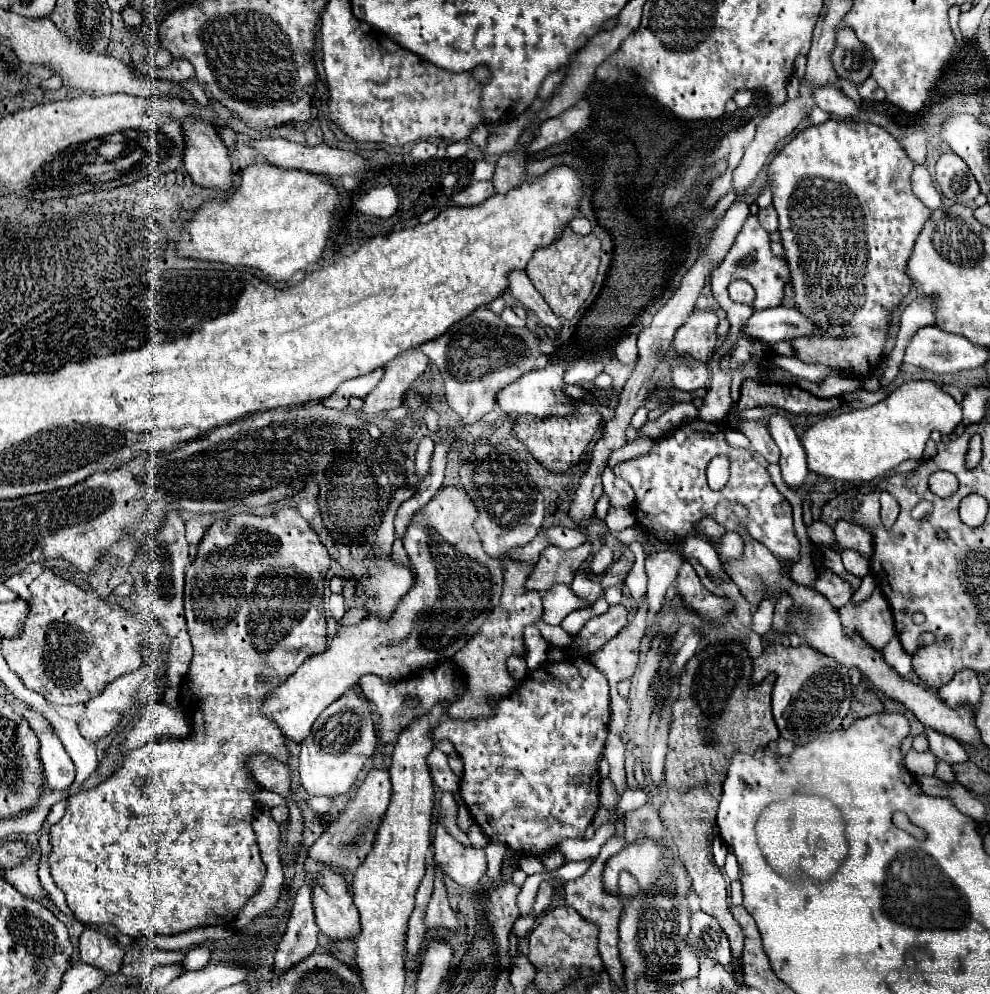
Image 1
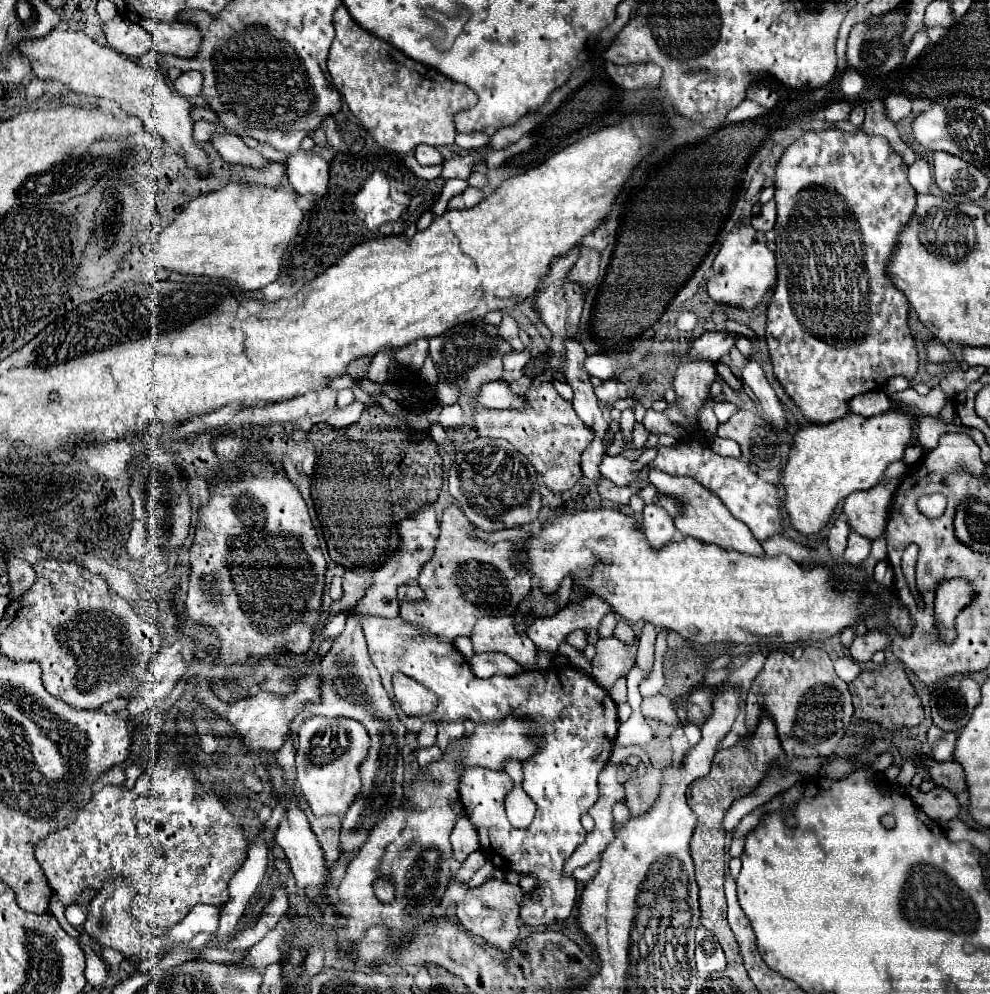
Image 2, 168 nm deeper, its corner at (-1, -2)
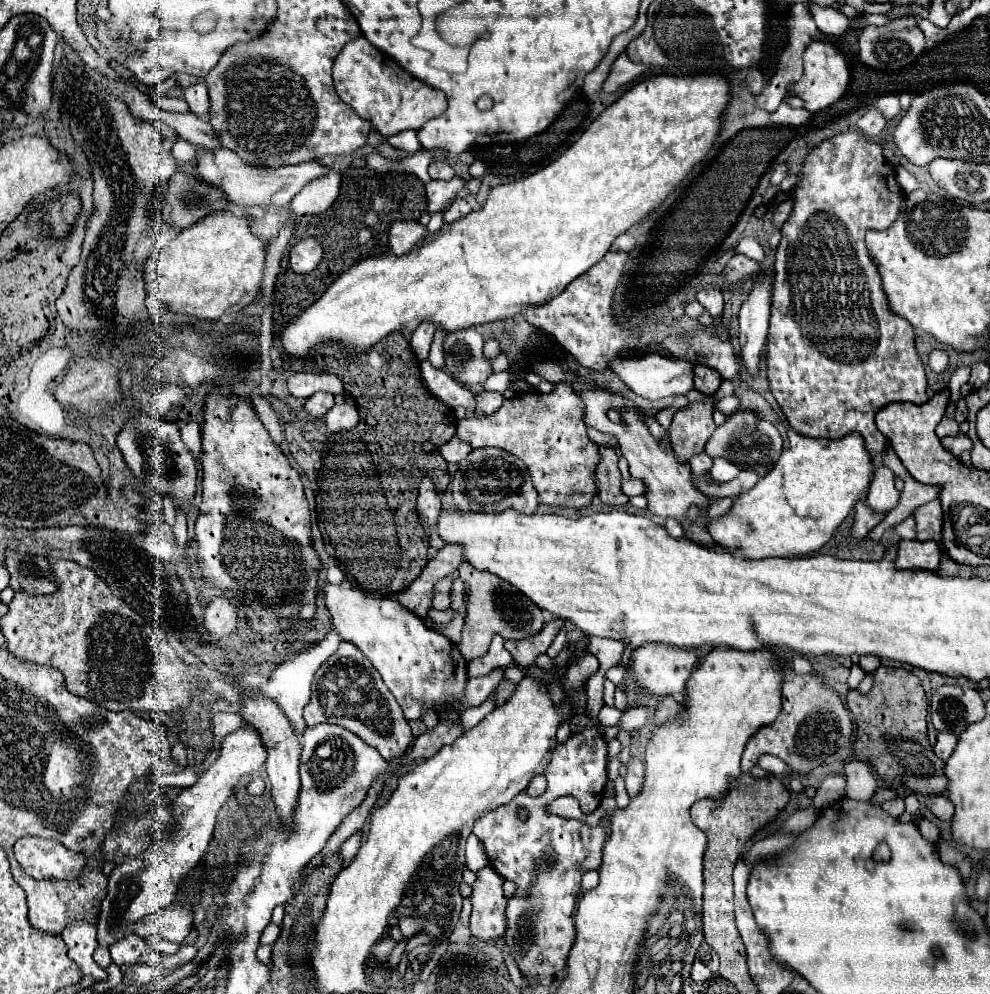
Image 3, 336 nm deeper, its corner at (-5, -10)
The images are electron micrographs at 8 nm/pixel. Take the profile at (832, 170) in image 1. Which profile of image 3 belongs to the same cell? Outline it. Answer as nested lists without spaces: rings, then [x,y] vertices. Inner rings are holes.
[[[847,131],[847,133],[839,133],[829,141],[823,141],[821,145],[817,145],[809,157],[805,159],[801,173],[797,177],[797,185],[795,185],[795,207],[789,215],[789,219],[785,221],[781,233],[783,239],[777,247],[777,255],[775,255],[775,283],[773,283],[773,309],[771,309],[771,323],[769,323],[769,335],[767,335],[767,377],[769,377],[769,389],[773,393],[773,397],[777,399],[781,411],[785,413],[791,429],[803,437],[817,437],[817,439],[843,439],[849,433],[859,433],[865,439],[867,451],[871,455],[871,459],[875,459],[877,455],[881,455],[887,447],[889,441],[885,439],[885,435],[881,435],[881,431],[875,427],[875,415],[881,407],[889,405],[891,401],[911,401],[911,403],[927,403],[927,381],[925,381],[925,371],[921,365],[921,359],[915,351],[915,335],[913,335],[913,327],[909,327],[909,323],[905,323],[905,319],[901,319],[899,315],[895,315],[889,305],[887,305],[887,297],[881,289],[881,277],[867,253],[865,247],[865,231],[867,229],[885,229],[893,223],[893,219],[899,217],[899,211],[903,207],[903,191],[899,187],[899,183],[895,181],[895,171],[893,167],[885,161],[883,157],[883,147],[877,143],[871,143],[869,139],[865,139],[865,135],[857,133],[857,131]]]

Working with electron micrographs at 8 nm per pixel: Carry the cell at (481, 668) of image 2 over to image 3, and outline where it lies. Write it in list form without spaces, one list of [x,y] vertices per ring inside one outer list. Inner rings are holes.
[[[501,669],[491,671],[487,677],[469,679],[465,685],[465,699],[461,699],[461,703],[453,703],[453,707],[445,707],[445,711],[463,711],[481,705],[489,697],[489,693],[501,683],[501,679],[503,679]]]

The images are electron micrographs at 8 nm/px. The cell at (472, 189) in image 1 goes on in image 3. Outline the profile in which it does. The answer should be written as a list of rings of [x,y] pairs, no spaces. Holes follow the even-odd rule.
[[[455,199],[445,211],[443,211],[443,221],[445,223],[453,223],[461,217],[465,217],[467,213],[471,213],[471,205],[465,199]]]

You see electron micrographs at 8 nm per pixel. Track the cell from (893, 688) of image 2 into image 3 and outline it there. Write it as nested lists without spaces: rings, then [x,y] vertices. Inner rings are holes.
[[[881,665],[869,693],[849,691],[847,709],[855,723],[853,755],[845,761],[867,761],[883,781],[897,781],[917,795],[941,795],[947,789],[943,761],[927,741],[927,699],[919,679],[905,669]]]

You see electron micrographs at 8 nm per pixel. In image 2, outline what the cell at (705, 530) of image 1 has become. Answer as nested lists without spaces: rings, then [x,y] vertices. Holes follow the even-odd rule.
[[[653,469],[649,473],[649,483],[657,487],[657,491],[677,497],[683,501],[685,511],[681,517],[675,519],[675,527],[683,537],[693,537],[699,539],[701,543],[709,543],[709,545],[717,545],[721,549],[733,549],[737,553],[745,553],[745,555],[753,555],[753,557],[761,557],[765,555],[761,543],[753,537],[753,533],[749,531],[749,527],[745,523],[741,523],[739,519],[735,519],[727,507],[723,507],[723,503],[705,487],[701,487],[701,483],[697,483],[695,479],[689,477],[673,477],[667,473],[661,473],[657,469]]]

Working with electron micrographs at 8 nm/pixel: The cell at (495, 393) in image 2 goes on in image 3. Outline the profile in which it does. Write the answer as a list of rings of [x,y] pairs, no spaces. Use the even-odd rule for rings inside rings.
[[[429,359],[421,361],[421,379],[425,379],[425,387],[429,387],[429,393],[435,399],[441,399],[447,407],[465,407],[465,409],[475,409],[475,395],[459,385],[449,373],[443,369],[437,369],[431,365]]]

